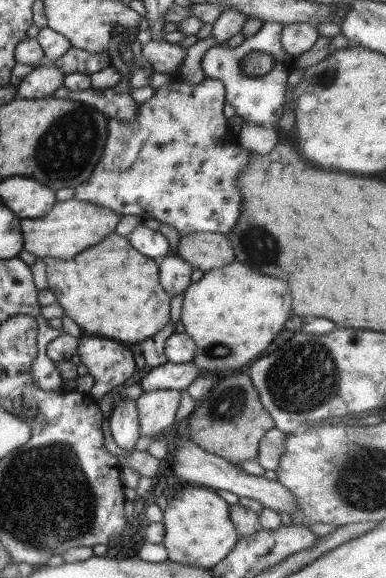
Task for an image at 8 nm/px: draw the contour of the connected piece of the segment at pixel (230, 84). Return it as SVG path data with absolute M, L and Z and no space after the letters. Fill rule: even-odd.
M263 22L258 32L245 38L245 41L242 41L239 46L223 48L221 45L215 45L208 49L202 57L201 67L205 77L221 81L226 91L226 103L233 106L235 115L243 118L249 124L276 127L285 112L283 104L285 94L289 93L288 77L295 66L292 64L294 57L287 53L281 45L281 30L283 30L283 24ZM251 51L261 51L261 53L271 55L277 65L259 77L243 73L241 63Z

